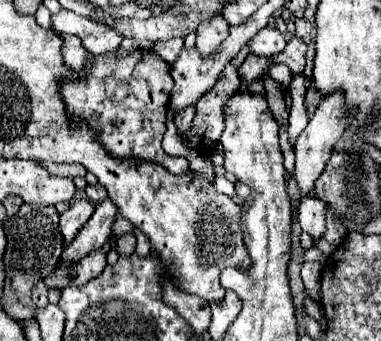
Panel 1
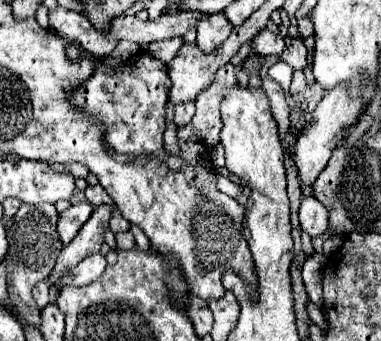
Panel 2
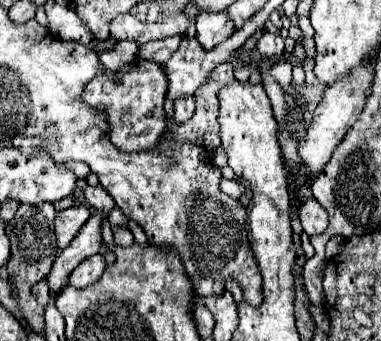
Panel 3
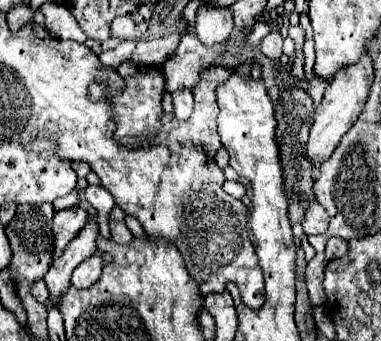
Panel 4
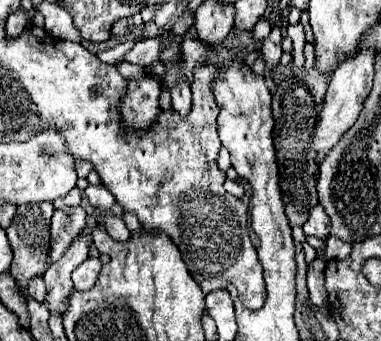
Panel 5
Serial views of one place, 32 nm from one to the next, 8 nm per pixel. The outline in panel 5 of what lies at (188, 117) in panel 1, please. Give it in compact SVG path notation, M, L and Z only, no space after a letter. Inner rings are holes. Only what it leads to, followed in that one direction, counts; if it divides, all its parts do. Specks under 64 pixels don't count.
M180 77L180 82L172 88L170 94L172 94L174 112L180 114L182 118L188 116L190 108L192 108L192 92L190 92L190 86L183 77Z

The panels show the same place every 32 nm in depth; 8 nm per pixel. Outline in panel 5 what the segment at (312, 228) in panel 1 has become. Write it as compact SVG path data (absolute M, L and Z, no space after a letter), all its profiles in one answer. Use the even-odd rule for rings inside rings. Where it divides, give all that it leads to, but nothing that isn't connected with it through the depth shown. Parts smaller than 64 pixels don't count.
M316 204L310 210L310 216L306 220L306 224L302 226L306 236L318 236L318 238L326 238L328 236L328 228L330 228L330 220L328 214L324 212L324 208L320 204Z

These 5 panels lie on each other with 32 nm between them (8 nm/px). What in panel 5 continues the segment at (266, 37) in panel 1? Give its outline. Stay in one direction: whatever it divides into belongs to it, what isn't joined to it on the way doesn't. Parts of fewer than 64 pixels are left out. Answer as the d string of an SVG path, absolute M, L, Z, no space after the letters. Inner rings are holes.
M274 26L270 36L262 40L262 46L260 46L260 52L262 56L270 62L270 66L276 66L280 62L280 56L282 56L282 44L280 44L280 28Z

